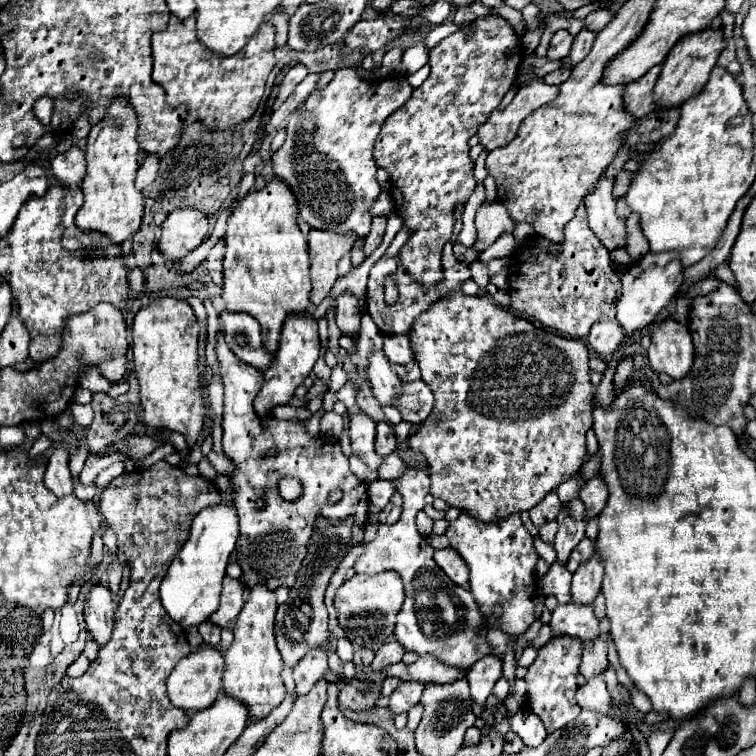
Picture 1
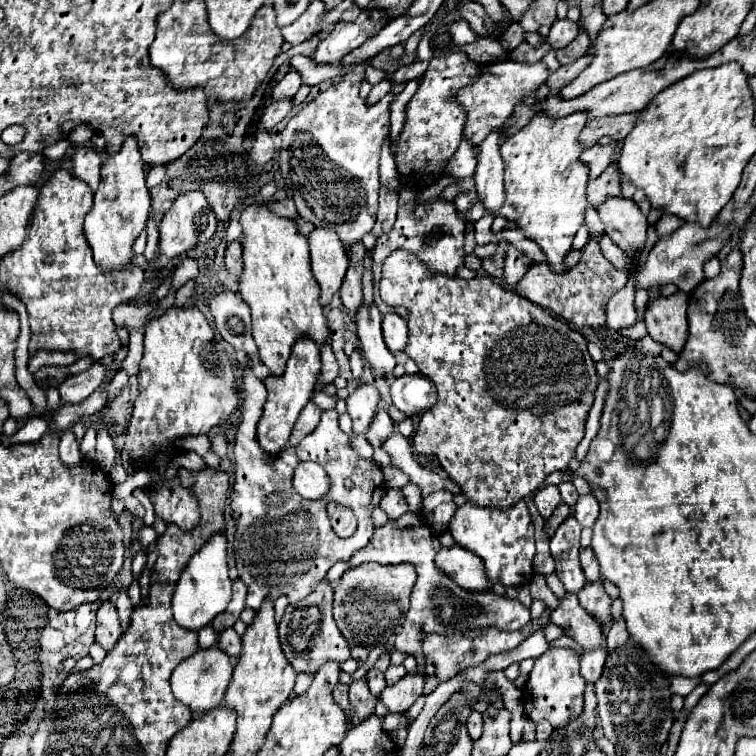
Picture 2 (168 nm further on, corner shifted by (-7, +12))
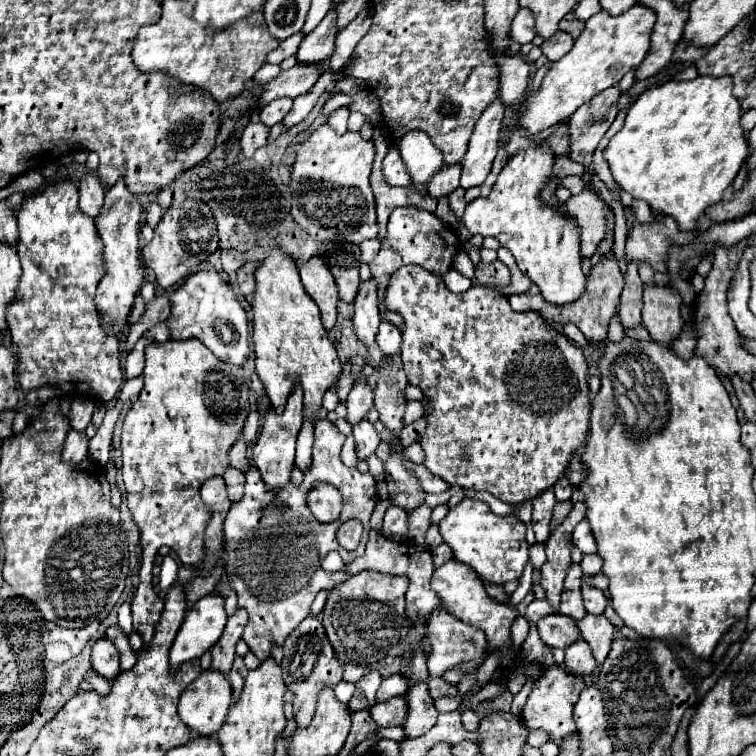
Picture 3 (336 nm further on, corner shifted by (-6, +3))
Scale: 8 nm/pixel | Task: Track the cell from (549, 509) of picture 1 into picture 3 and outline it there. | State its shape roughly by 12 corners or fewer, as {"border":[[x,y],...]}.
{"border":[[553,489],[533,499],[531,523],[537,543],[549,539]]}

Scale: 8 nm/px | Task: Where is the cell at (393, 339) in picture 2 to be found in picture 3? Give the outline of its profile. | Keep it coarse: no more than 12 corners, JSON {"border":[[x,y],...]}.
{"border":[[383,319],[377,345],[383,355],[401,349],[401,331]]}

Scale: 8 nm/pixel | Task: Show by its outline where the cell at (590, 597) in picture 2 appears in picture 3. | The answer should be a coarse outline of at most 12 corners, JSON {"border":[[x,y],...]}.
{"border":[[605,615],[577,623],[597,665],[609,655],[615,627]]}

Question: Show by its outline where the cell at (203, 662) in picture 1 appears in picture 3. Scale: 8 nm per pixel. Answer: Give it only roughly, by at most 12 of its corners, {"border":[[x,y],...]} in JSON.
{"border":[[203,671],[181,695],[179,717],[213,737],[233,701],[229,679]]}

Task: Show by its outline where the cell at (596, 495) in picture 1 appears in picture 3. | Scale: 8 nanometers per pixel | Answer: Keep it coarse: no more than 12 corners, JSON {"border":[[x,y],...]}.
{"border":[[587,519],[575,527],[573,543],[583,555],[597,553]]}

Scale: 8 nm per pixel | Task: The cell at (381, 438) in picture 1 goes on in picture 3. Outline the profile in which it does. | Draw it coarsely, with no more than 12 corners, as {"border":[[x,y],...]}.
{"border":[[367,419],[353,425],[355,453],[367,459],[379,435]]}

